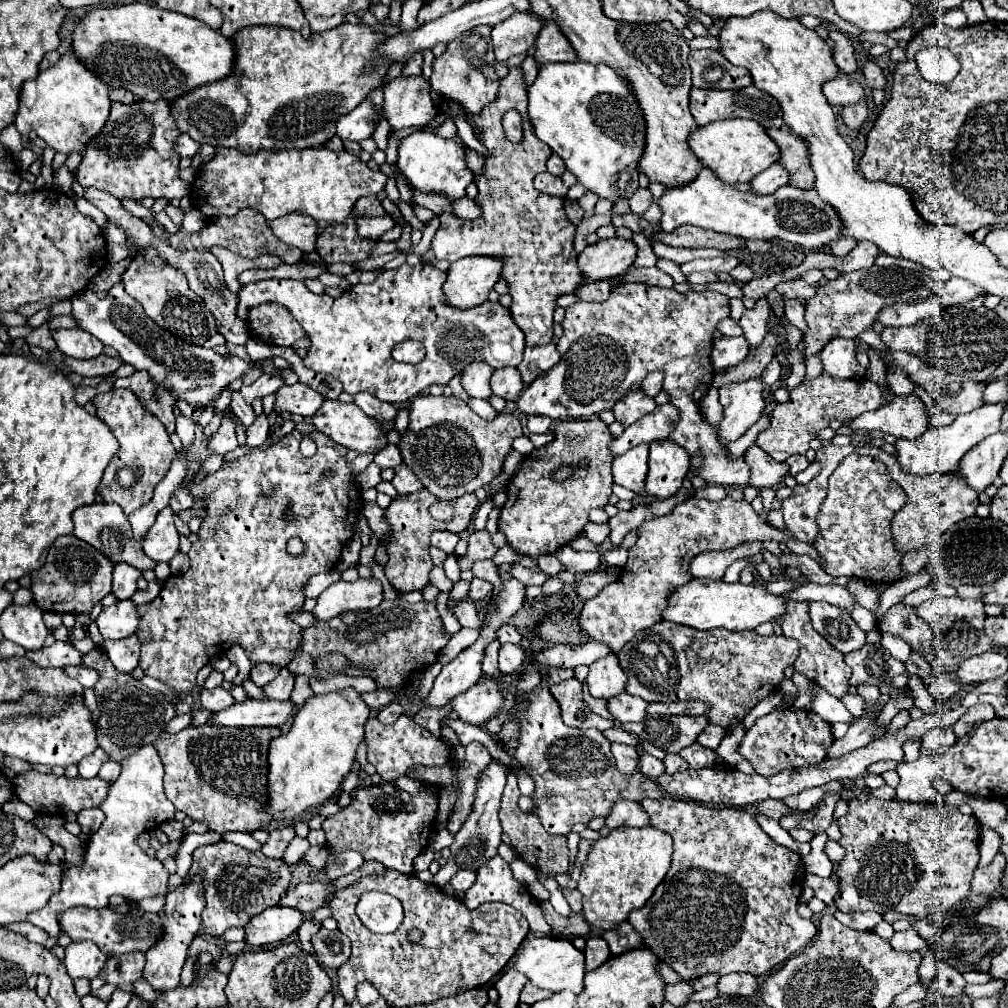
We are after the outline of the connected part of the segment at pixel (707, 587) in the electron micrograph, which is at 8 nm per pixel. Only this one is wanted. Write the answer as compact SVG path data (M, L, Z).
M692 579L684 583L680 589L674 589L668 597L668 605L662 613L664 621L672 621L678 625L694 627L700 631L710 629L728 629L728 631L746 631L754 629L766 621L774 621L782 613L786 613L784 597L772 595L756 585L742 583L724 583L712 579Z

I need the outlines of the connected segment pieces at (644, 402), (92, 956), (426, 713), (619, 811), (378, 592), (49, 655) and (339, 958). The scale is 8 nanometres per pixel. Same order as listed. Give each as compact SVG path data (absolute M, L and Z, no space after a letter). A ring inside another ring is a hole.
M632 391L614 405L612 413L614 413L616 421L620 421L622 425L628 427L628 425L636 423L640 417L644 417L646 413L652 413L654 409L656 409L656 403L652 397L644 395L642 391Z
M78 941L66 947L64 965L72 979L76 977L94 979L98 977L100 969L106 965L106 959L108 957L92 941Z
M449 701L442 708L422 708L416 715L414 715L414 721L421 727L427 729L434 736L440 737L441 725L438 721L451 711L452 701Z
M618 801L612 807L612 813L606 819L606 825L610 829L622 827L622 825L628 825L628 827L648 827L650 821L648 821L648 813L642 809L640 803L636 803L636 801Z
M358 579L354 583L332 583L316 601L314 615L318 621L328 621L344 611L374 609L384 599L384 587L378 579Z
M56 641L50 647L30 651L26 653L30 661L34 661L40 667L66 667L66 665L82 665L82 653L74 649L72 643Z
M322 927L312 937L312 947L316 951L318 963L328 969L338 969L350 957L350 941L338 929L328 931Z

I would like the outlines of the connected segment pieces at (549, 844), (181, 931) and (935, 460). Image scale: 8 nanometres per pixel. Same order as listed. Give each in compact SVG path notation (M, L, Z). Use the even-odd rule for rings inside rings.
M508 773L508 781L506 781L506 787L504 787L504 793L502 793L502 803L500 803L498 817L500 817L504 833L512 839L510 843L516 849L518 857L522 861L526 861L528 865L532 865L536 871L544 873L544 875L556 877L558 873L566 873L568 865L570 865L570 851L568 851L566 837L546 833L546 829L540 825L536 815L528 815L528 813L520 811L518 797L520 797L520 789L518 789L518 783L516 783L516 775Z
M194 875L188 883L182 883L172 893L166 895L164 907L158 911L158 917L164 925L162 941L152 945L154 949L146 951L146 969L144 979L156 989L156 991L168 991L174 989L180 983L180 971L188 955L188 947L196 933L200 933L200 913L204 909L204 885L202 877Z
M986 403L984 407L968 413L968 415L958 415L954 419L952 425L936 429L930 427L924 435L916 437L916 439L898 439L894 443L896 447L896 459L900 463L900 467L910 473L910 475L932 475L932 473L948 473L952 469L956 469L958 461L980 441L984 441L984 437L990 437L992 433L1000 431L1000 417L1004 411L1004 403L992 405Z

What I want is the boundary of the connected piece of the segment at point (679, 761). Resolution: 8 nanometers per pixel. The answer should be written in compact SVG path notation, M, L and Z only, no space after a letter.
M666 755L664 757L664 765L666 765L668 773L676 773L676 771L688 769L688 763L680 755Z

